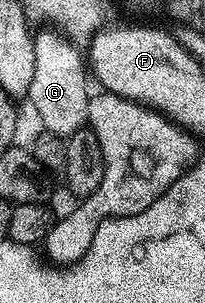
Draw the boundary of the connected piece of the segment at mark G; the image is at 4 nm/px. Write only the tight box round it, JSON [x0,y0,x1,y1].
[26,29,90,138]

